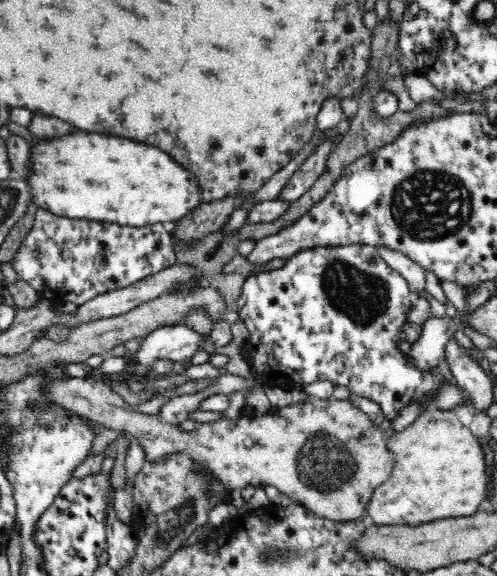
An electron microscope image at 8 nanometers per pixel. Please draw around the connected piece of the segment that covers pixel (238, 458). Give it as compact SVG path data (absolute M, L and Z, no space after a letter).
M84 376L84 378L68 378L68 380L56 380L56 382L52 382L50 386L48 386L48 394L50 394L50 400L54 400L58 406L62 406L64 410L70 410L70 412L74 412L74 414L78 414L80 418L90 418L90 420L94 420L94 422L98 422L98 424L102 424L104 428L110 428L110 430L124 430L126 434L130 434L132 436L132 440L144 450L144 454L146 454L146 462L148 460L158 460L158 458L162 458L162 456L166 456L166 454L174 454L174 452L182 452L182 450L186 450L194 460L198 460L200 464L204 464L216 478L218 478L218 482L220 484L224 484L228 490L236 490L236 488L246 488L246 486L276 486L282 494L286 494L294 504L302 504L306 510L310 510L314 516L320 516L320 518L330 518L330 520L336 520L336 522L358 522L358 520L362 520L362 514L364 512L368 512L368 504L370 504L370 500L372 500L372 494L376 492L376 488L380 486L380 484L384 484L390 476L392 476L392 470L396 468L396 454L392 452L392 448L388 448L388 442L390 442L390 438L386 438L386 432L382 432L380 430L380 426L376 426L372 420L370 420L370 416L366 416L360 408L358 408L358 402L354 404L354 402L350 402L350 398L346 398L346 394L342 394L342 392L338 392L338 394L332 394L332 398L328 398L328 400L322 400L322 398L314 398L314 396L310 396L304 404L296 404L296 406L288 406L288 408L280 408L280 414L274 414L274 416L260 416L260 414L256 414L254 418L230 418L230 420L218 420L218 422L208 422L208 424L200 424L198 428L194 428L194 432L184 432L184 430L180 430L178 426L172 426L172 424L168 424L168 422L162 422L158 416L150 416L150 414L142 414L142 412L136 412L136 410L132 410L118 394L114 394L112 390L110 390L110 386L106 386L104 382L94 382L94 380L90 380L88 376Z

